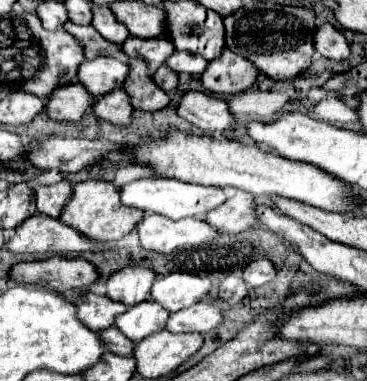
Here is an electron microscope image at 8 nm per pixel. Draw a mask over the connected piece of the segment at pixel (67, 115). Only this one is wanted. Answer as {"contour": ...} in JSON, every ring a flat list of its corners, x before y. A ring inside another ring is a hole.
{"contour":[[70,84,70,88,58,88,46,104,46,112,52,120,80,122,88,108,94,106,96,96,92,96,82,84]]}

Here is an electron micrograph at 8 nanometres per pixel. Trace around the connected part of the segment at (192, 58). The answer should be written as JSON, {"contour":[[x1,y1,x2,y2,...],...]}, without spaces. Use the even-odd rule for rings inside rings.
{"contour":[[174,52,174,56,170,56,170,60,166,60,166,64,176,72,202,74,208,66,208,60,204,60,202,56,190,54,190,52]]}

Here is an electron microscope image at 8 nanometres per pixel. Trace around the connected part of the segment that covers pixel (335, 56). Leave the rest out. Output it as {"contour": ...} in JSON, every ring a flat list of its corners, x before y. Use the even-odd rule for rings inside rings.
{"contour":[[332,24,318,28,318,36,314,38,314,44,316,44,316,52,320,52,324,58,332,62,344,62,350,56,348,40]]}

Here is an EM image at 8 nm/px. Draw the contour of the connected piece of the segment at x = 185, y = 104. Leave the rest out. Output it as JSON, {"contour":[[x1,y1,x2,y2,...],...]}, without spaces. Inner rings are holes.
{"contour":[[204,92,184,94,178,114,198,126,204,132,228,132,234,126,234,116,230,112,226,98,214,98]]}

